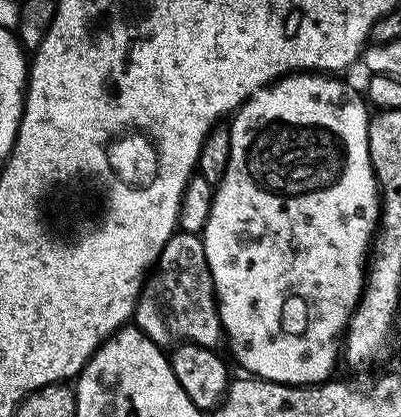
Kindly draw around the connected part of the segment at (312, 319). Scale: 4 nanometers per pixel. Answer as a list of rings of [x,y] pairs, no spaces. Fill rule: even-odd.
[[[303,72],[301,74],[287,74],[286,77],[278,79],[277,82],[266,86],[259,92],[249,98],[245,104],[240,107],[233,115],[232,121],[229,123],[230,132],[230,155],[228,156],[228,168],[224,172],[221,181],[218,182],[212,200],[212,212],[208,216],[208,224],[202,230],[200,235],[204,244],[204,256],[208,256],[208,268],[212,272],[212,280],[214,281],[214,291],[218,297],[218,315],[222,321],[222,333],[225,341],[230,342],[230,350],[234,353],[234,358],[243,366],[247,375],[255,378],[263,378],[269,382],[279,382],[285,386],[316,386],[320,382],[327,381],[331,377],[330,374],[337,368],[338,362],[340,366],[340,355],[344,350],[344,335],[346,328],[350,324],[350,318],[354,314],[354,309],[358,307],[359,300],[362,299],[362,292],[366,289],[366,279],[368,277],[368,255],[372,249],[374,235],[378,229],[380,221],[380,191],[378,189],[378,181],[374,175],[372,168],[372,160],[368,152],[368,124],[370,123],[371,111],[368,109],[368,103],[361,93],[358,94],[343,79],[338,76],[329,74],[319,74],[317,72]]]

